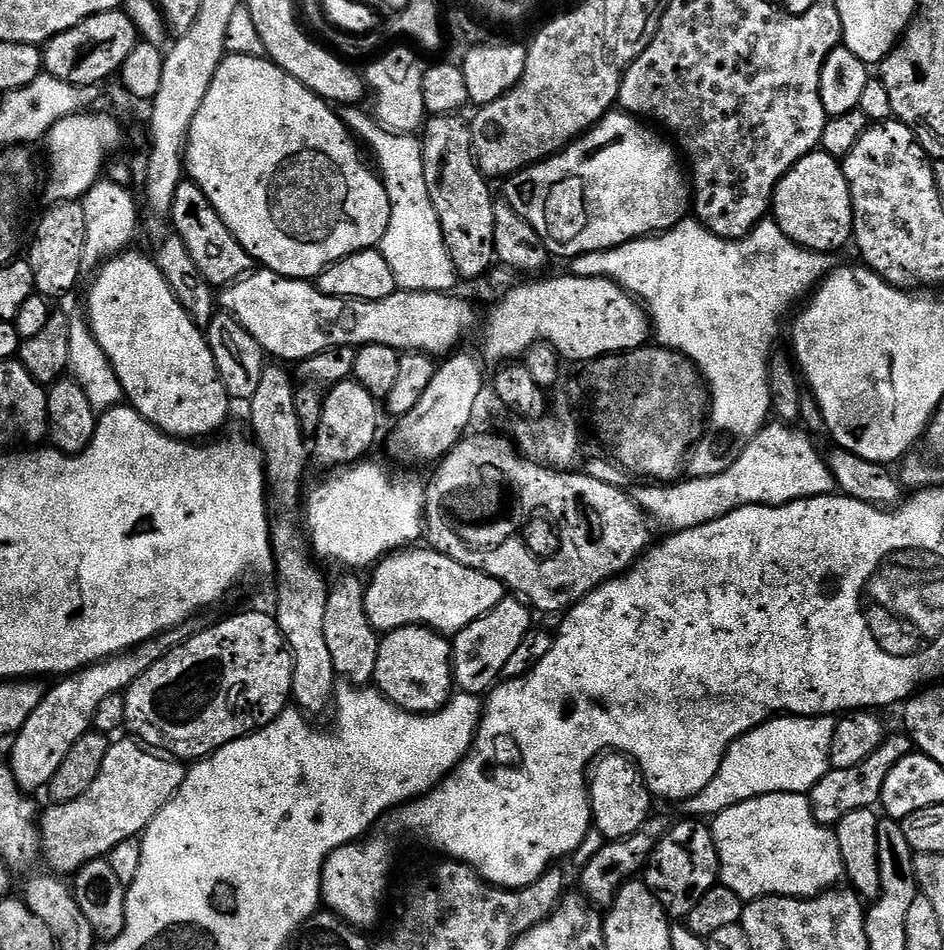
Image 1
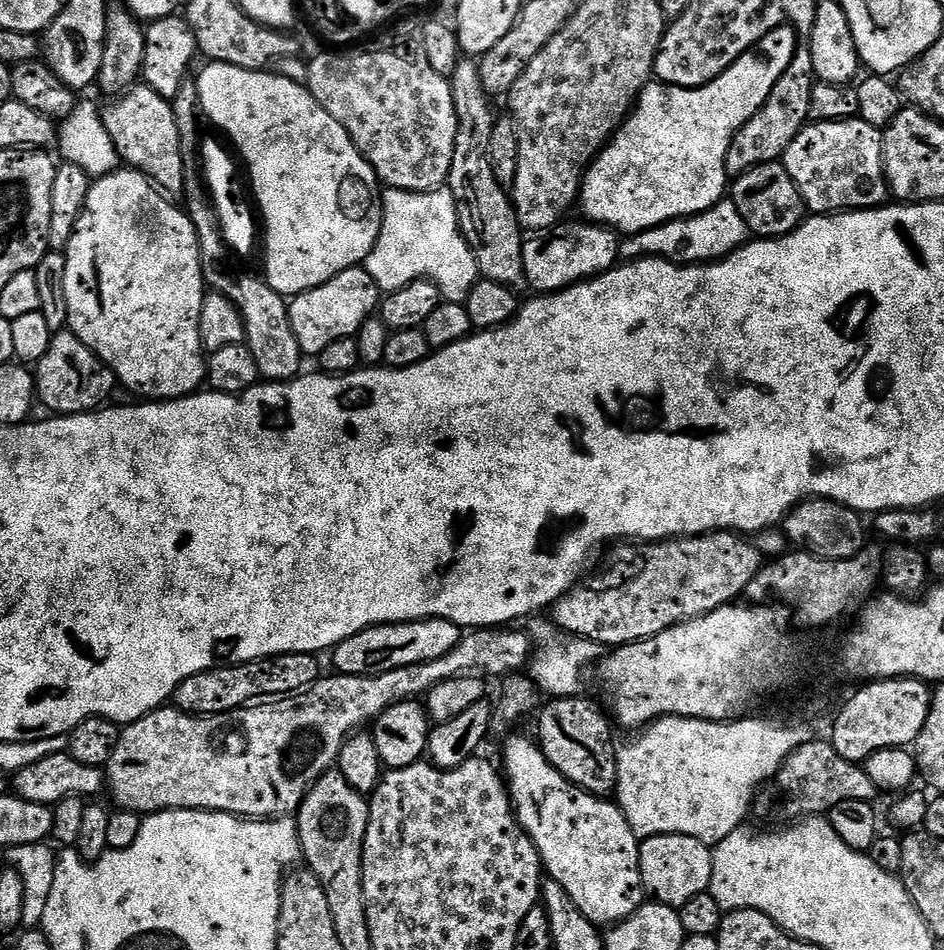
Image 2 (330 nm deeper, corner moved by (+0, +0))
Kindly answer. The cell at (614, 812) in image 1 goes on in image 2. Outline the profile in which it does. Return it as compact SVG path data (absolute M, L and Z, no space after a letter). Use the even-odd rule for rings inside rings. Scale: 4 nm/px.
M572 694L563 698L549 699L539 709L540 736L538 743L540 751L553 766L564 775L571 784L577 784L582 790L586 790L592 796L607 797L616 790L616 750L617 741L612 741L612 728L608 720L588 700L575 700Z

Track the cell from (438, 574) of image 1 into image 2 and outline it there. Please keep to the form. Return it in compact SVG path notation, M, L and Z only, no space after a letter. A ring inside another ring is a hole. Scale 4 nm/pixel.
M407 620L401 624L379 624L346 638L331 649L332 664L341 676L377 676L402 666L414 666L442 658L458 646L462 630L449 620Z

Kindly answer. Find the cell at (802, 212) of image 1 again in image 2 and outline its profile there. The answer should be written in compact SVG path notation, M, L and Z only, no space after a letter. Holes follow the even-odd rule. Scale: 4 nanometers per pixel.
M783 163L759 164L748 172L735 177L730 184L730 199L738 206L738 214L746 222L749 233L756 238L784 236L792 232L806 219L806 209L794 178L786 174Z

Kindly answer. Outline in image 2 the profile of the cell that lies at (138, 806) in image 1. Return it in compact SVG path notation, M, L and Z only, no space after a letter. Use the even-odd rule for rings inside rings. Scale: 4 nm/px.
M504 626L498 628L478 628L461 635L458 646L454 646L448 654L442 654L442 658L434 658L430 662L422 662L414 666L402 666L398 670L390 670L386 674L378 674L377 676L325 675L323 678L317 680L311 688L305 688L302 692L289 694L283 698L276 698L271 702L256 702L251 706L238 708L235 712L220 712L217 716L190 716L186 712L181 712L180 709L175 706L158 708L155 712L146 714L141 720L135 720L133 724L127 725L127 727L121 731L117 745L114 747L114 752L106 765L107 791L109 793L112 791L113 798L120 803L117 805L125 812L151 814L153 812L194 808L206 812L228 812L232 816L243 816L254 820L271 820L282 816L292 816L293 814L299 813L300 803L304 801L306 794L312 789L316 779L335 765L336 759L340 757L342 746L348 741L348 737L353 735L357 730L371 725L376 717L381 716L392 704L397 704L403 700L414 700L423 697L431 688L438 686L438 682L446 682L450 678L470 676L473 674L483 674L485 677L500 676L499 678L507 678L513 674L519 673L532 658L532 641L528 639L527 631L508 631L512 630Z

